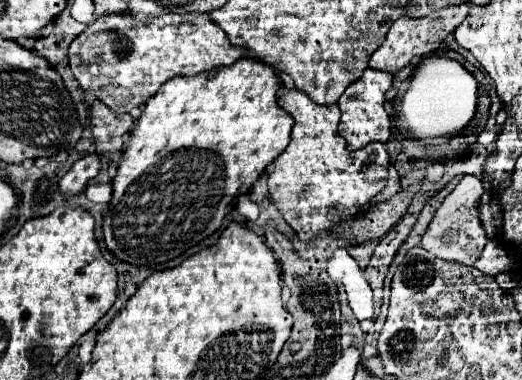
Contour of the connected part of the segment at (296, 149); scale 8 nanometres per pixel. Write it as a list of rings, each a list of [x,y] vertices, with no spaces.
[[[283,83],[279,87],[279,105],[293,117],[295,125],[291,131],[289,147],[273,161],[273,171],[269,171],[269,195],[281,211],[283,219],[291,225],[301,241],[313,239],[317,233],[335,227],[337,223],[355,217],[363,205],[367,205],[387,183],[389,155],[383,143],[371,143],[359,149],[359,155],[347,155],[345,139],[337,133],[339,107],[337,105],[317,105],[303,91],[291,91]]]

